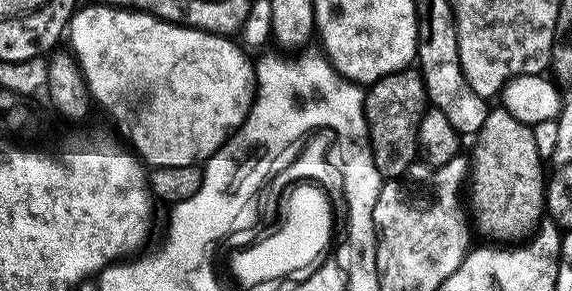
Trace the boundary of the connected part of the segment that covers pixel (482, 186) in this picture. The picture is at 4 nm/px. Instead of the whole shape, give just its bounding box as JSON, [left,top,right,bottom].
[472,108,544,240]

